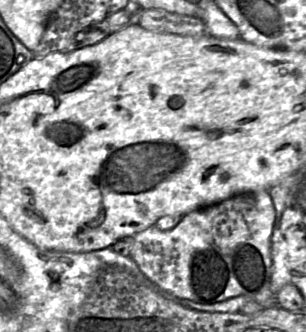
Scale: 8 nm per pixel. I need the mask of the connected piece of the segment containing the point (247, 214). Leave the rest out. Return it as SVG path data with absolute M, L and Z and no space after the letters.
M268 191L241 193L182 216L171 230L161 231L156 226L151 226L135 234L129 256L149 281L175 298L212 304L237 296L247 296L263 308L277 307L277 298L271 289L271 237L274 222L275 210Z

